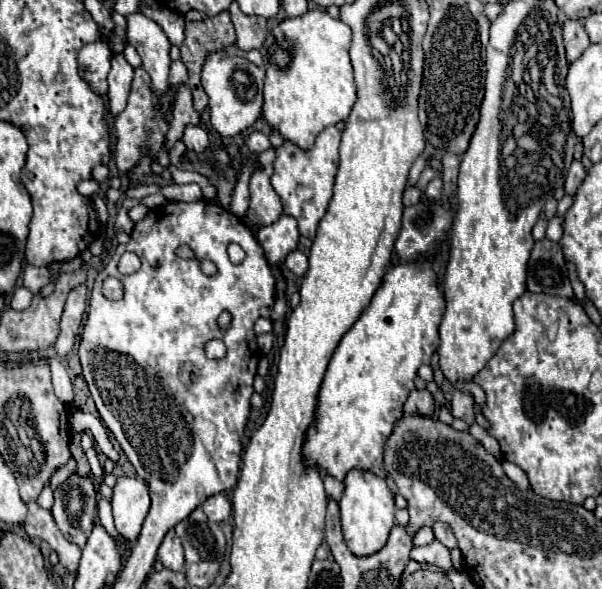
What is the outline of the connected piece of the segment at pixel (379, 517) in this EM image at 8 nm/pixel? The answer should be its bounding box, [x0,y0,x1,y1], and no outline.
[339,469,395,557]

